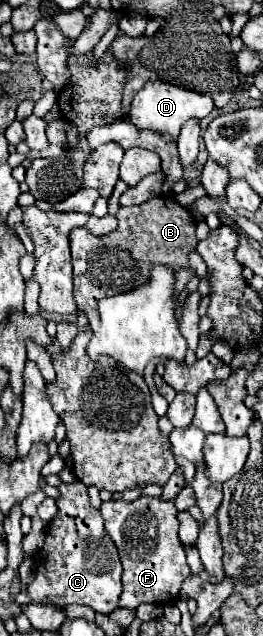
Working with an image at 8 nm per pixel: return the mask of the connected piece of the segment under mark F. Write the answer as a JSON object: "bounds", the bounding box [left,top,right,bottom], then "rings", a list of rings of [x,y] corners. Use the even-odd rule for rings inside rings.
{"bounds":[100,496,190,608],"rings":[[[140,496],[134,502],[126,502],[118,498],[102,502],[100,512],[124,566],[120,606],[138,608],[144,602],[162,606],[176,602],[182,582],[190,576],[190,568],[186,564],[184,544],[178,538],[178,510],[174,500]]]}

